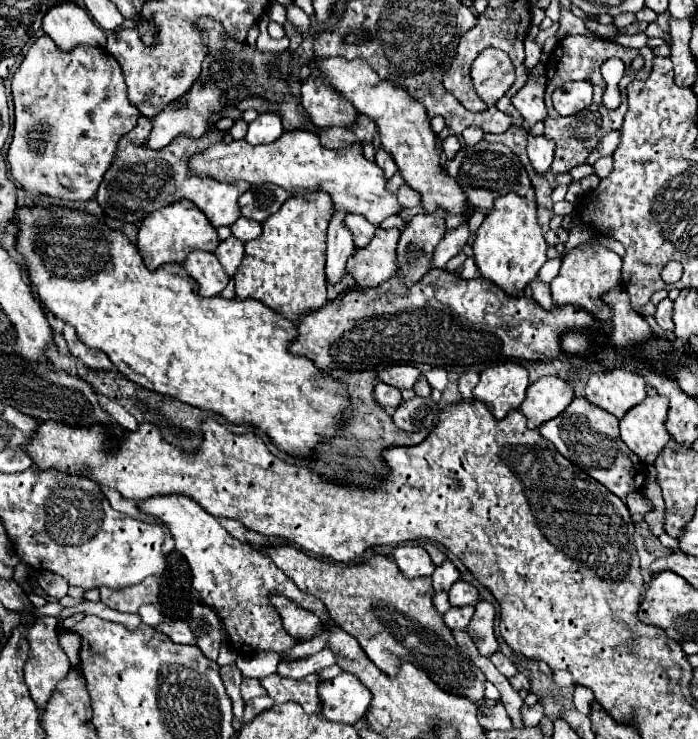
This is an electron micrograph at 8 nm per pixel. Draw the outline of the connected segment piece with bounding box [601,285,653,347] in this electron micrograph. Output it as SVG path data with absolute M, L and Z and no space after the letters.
M623 285L605 293L601 299L605 299L605 305L613 311L611 341L615 345L631 347L633 343L645 341L645 339L649 339L649 335L653 335L647 321L631 307L629 295L627 295Z

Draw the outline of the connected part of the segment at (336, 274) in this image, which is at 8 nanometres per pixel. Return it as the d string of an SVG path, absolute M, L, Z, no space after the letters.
M333 213L333 219L329 223L327 233L327 263L325 263L325 275L327 275L327 287L337 285L345 275L345 261L355 251L353 239L349 239L349 231L341 227L341 219L345 213Z

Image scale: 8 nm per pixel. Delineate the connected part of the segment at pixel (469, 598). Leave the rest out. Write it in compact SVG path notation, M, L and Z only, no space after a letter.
M463 579L453 583L453 587L447 591L451 605L475 605L477 603L477 589Z

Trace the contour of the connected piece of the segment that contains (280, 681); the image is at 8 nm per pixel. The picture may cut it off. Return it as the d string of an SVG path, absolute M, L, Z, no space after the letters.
M273 673L269 677L263 677L261 685L267 689L269 697L275 703L295 701L309 715L321 713L321 701L317 699L317 685L319 685L317 675L307 675L301 681L295 681L295 679L285 679L285 677L279 677L277 673Z

